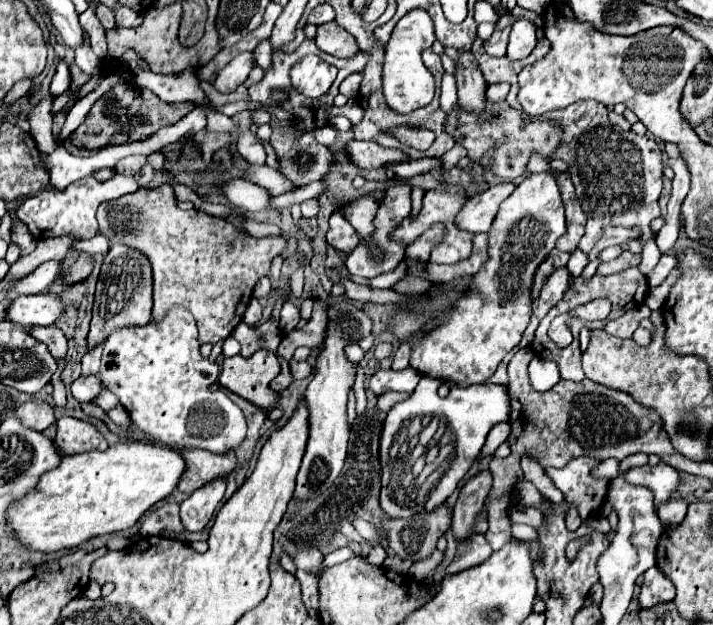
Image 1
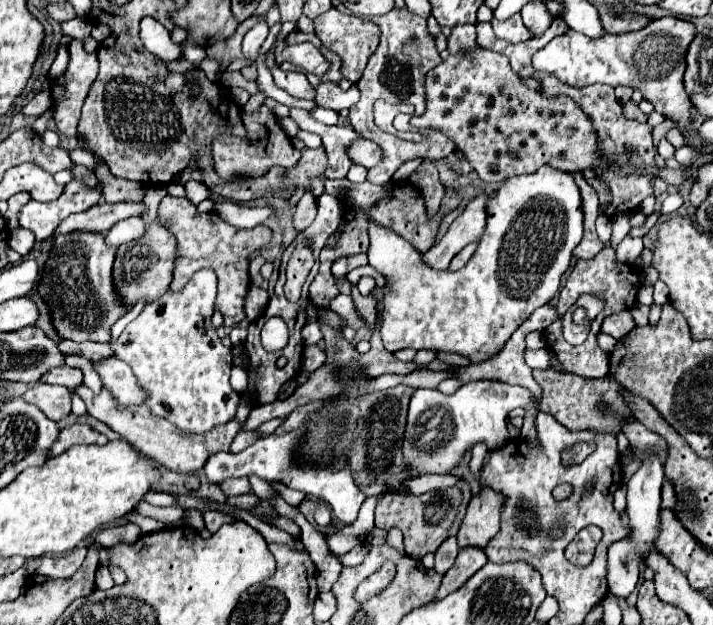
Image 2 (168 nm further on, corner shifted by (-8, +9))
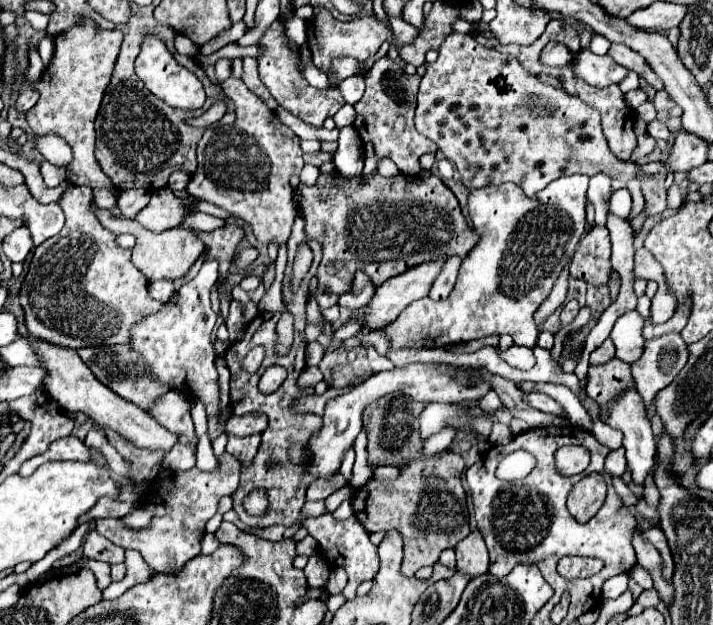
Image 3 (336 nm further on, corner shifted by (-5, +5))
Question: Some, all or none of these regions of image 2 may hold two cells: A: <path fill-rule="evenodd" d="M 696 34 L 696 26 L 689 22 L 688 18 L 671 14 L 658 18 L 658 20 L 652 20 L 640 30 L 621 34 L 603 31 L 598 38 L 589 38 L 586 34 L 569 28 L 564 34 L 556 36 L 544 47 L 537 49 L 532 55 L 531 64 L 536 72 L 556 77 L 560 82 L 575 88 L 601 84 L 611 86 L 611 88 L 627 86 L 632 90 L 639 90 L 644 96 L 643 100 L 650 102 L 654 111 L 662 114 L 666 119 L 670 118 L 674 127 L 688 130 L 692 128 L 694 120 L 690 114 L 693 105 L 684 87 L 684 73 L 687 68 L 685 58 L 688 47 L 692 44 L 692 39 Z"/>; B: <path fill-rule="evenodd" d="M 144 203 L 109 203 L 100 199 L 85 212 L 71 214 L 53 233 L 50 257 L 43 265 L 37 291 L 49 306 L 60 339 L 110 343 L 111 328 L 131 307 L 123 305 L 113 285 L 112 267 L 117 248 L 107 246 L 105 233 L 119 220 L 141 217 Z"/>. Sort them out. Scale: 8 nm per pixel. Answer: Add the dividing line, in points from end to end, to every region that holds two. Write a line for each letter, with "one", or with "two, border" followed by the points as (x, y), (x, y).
A: one
B: two, border (104, 233), (91, 230), (70, 231), (53, 237)

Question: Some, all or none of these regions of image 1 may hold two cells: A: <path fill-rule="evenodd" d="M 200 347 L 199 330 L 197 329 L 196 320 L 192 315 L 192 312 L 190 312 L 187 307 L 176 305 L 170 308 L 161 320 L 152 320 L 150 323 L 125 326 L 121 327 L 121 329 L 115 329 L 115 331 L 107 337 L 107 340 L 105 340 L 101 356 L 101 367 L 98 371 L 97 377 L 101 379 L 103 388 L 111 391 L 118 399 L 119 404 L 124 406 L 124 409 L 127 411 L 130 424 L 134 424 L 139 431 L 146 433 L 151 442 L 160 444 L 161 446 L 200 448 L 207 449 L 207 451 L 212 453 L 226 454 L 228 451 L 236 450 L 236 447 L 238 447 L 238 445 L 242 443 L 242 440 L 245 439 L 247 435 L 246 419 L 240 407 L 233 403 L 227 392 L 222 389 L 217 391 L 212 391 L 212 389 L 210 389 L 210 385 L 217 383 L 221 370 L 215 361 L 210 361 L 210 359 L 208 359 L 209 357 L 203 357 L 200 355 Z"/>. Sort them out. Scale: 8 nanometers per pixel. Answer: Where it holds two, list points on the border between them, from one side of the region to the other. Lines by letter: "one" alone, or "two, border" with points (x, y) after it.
A: one

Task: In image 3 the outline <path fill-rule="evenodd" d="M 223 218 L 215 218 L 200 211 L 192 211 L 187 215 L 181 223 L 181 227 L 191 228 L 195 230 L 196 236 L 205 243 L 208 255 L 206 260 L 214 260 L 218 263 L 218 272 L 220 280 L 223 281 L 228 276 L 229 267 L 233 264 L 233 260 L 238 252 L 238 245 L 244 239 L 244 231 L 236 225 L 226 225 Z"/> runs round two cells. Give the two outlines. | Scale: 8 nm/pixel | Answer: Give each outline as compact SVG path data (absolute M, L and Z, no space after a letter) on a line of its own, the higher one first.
M192 211L190 215L187 215L184 221L181 223L181 227L191 228L196 232L209 232L212 230L218 230L225 224L223 218L215 218L215 216L210 216L200 211Z
M223 225L218 230L198 231L196 236L205 243L208 255L206 260L218 263L220 280L228 276L229 267L238 252L238 245L244 239L244 231L236 225Z

